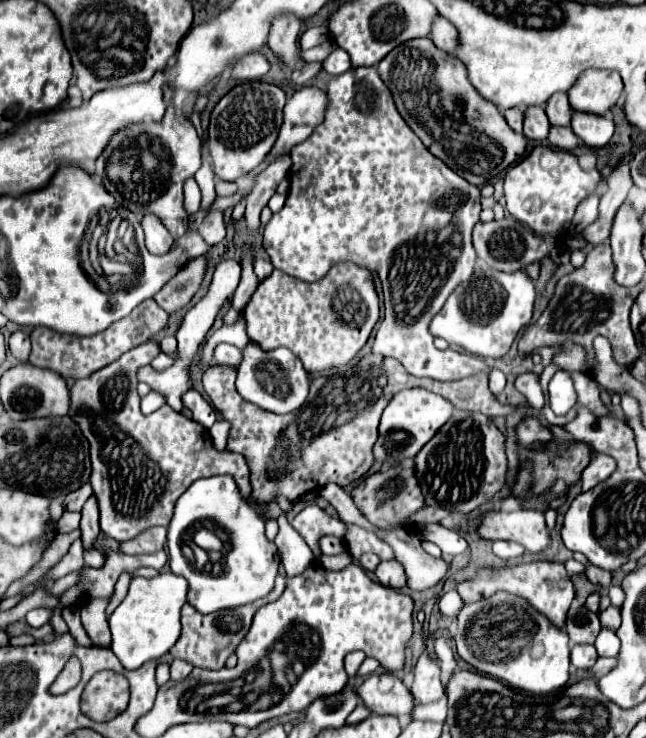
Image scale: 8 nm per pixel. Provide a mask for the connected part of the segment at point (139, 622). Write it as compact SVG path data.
M171 571L145 579L133 577L129 593L121 605L111 613L109 627L113 633L111 651L117 655L125 669L139 669L147 661L161 659L181 635L181 607L187 603L189 583Z

